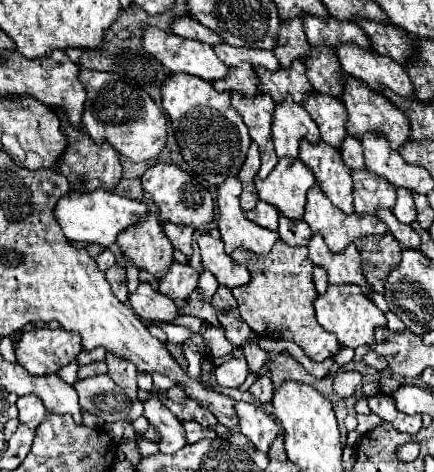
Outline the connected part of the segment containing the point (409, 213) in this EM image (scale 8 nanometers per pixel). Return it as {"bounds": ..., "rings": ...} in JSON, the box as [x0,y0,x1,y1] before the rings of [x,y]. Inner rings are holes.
{"bounds":[393,188,417,224],"rings":[[[397,188],[397,202],[393,206],[393,214],[397,216],[399,222],[411,224],[417,218],[417,210],[413,206],[413,194],[401,194],[401,192],[407,192],[407,190]]]}

